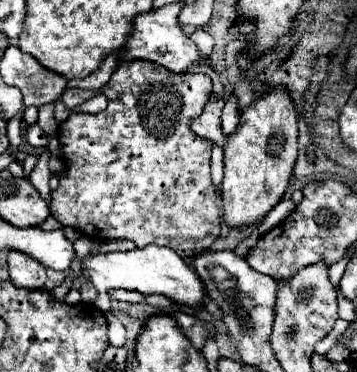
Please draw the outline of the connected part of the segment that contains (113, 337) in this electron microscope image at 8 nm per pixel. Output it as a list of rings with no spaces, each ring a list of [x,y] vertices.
[[[109,310],[103,313],[108,325],[108,342],[111,346],[123,346],[125,344],[125,328],[117,320],[117,316]]]

